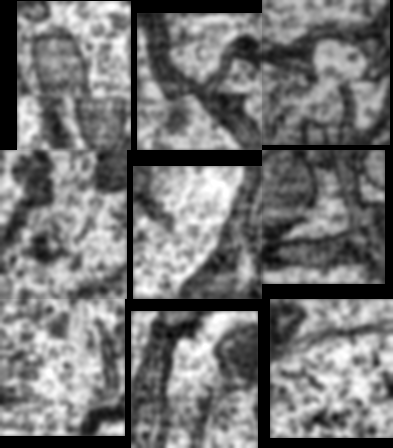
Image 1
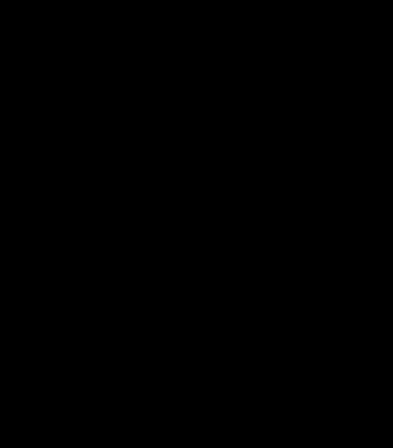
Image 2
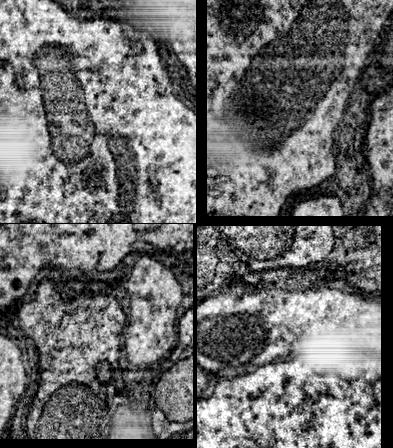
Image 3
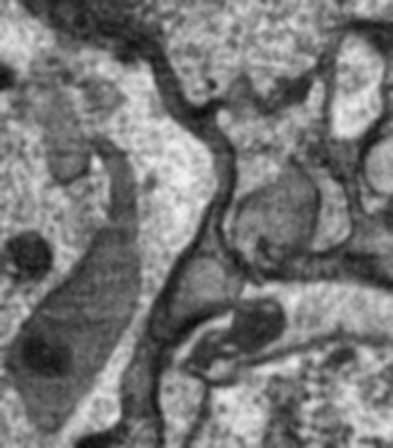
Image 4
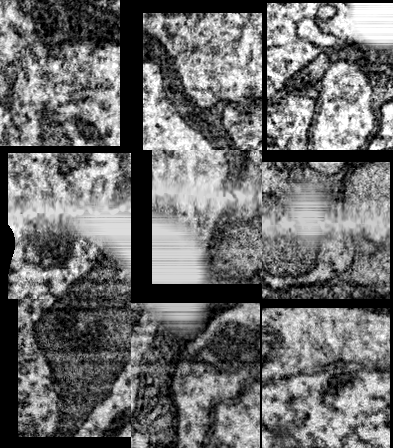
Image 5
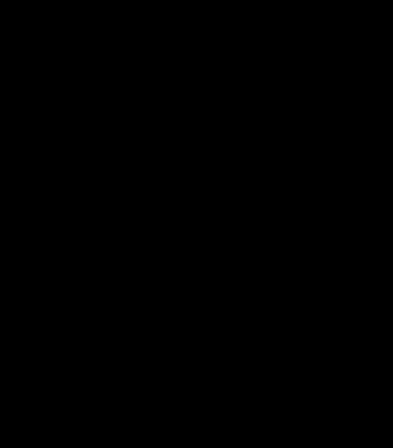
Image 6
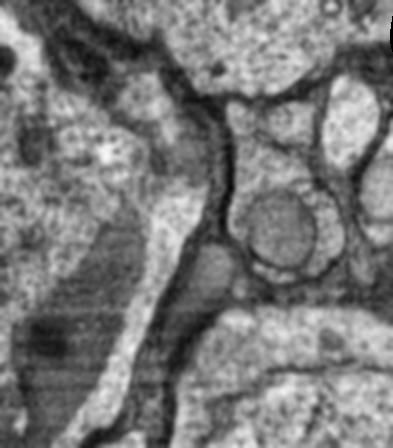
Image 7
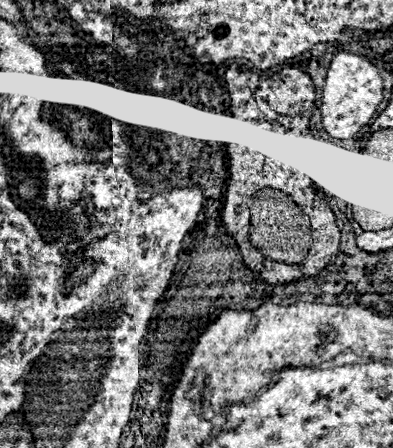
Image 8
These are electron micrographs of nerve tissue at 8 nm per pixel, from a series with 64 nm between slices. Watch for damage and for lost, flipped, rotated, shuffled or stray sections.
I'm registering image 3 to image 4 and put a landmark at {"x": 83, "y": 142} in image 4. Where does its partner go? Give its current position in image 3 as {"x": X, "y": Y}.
{"x": 88, "y": 126}

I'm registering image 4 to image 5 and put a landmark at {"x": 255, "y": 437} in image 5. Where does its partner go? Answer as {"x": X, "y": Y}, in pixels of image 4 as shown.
{"x": 253, "y": 420}

